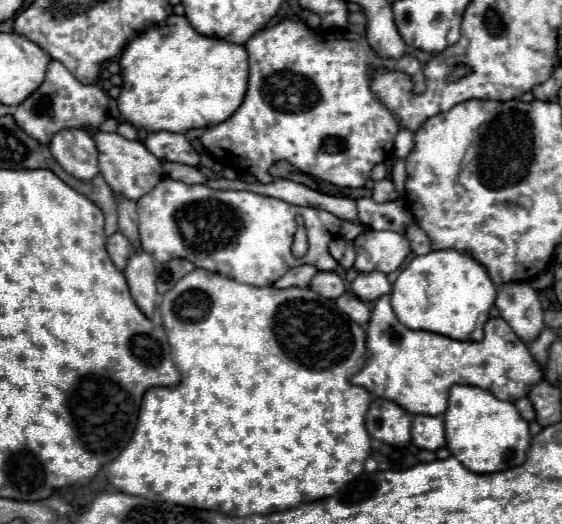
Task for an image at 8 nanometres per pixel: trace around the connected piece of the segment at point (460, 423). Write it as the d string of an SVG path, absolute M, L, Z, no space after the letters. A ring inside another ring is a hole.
M451 386L449 390L449 408L445 412L445 438L449 452L463 464L467 470L477 474L491 474L521 466L527 460L531 448L531 434L527 420L521 418L519 410L511 402L497 400L491 392L477 386Z

